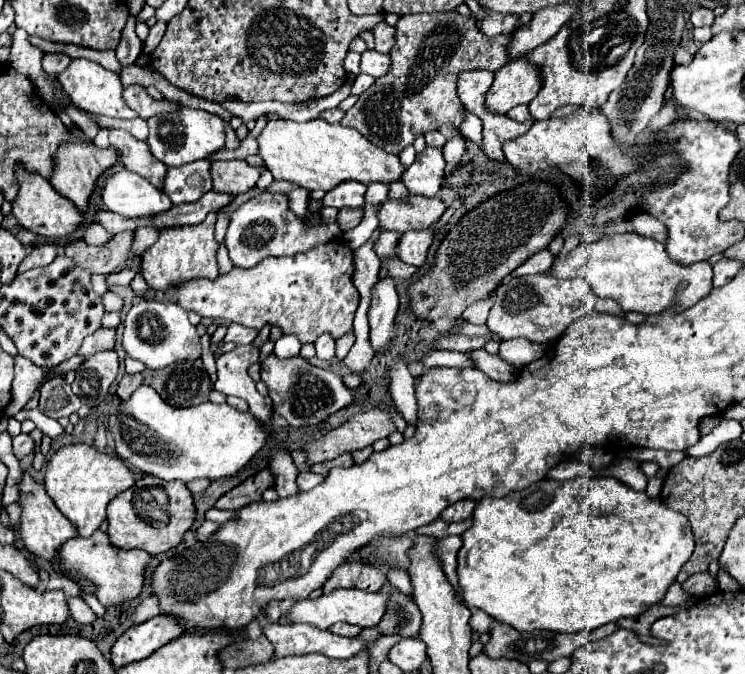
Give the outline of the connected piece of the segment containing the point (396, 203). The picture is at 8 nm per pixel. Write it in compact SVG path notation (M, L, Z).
M408 196L406 200L386 200L378 212L380 228L406 232L406 230L426 230L442 218L446 204L440 198Z

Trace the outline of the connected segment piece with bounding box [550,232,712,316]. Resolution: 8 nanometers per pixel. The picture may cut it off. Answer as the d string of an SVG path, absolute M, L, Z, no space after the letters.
M634 232L614 234L594 244L578 246L566 258L556 260L550 274L556 278L584 278L596 296L616 300L624 312L642 312L646 316L660 314L668 308L682 312L712 290L710 262L684 266L668 256L664 244Z

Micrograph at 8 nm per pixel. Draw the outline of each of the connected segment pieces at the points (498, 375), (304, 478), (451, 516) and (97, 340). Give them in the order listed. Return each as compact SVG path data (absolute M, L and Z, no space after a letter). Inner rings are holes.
M474 350L474 352L470 352L470 356L476 362L476 366L484 374L488 374L492 380L496 380L496 382L514 382L514 380L518 380L518 372L506 360L502 360L498 354L492 356L486 350Z
M302 470L302 472L298 472L298 488L302 490L302 492L306 492L306 490L310 490L310 488L314 488L316 484L322 484L322 480L324 480L324 476L320 476L320 474L314 474L314 472L310 472L310 470Z
M460 500L456 504L452 504L450 508L446 508L442 512L442 520L444 522L462 522L462 520L468 520L474 512L474 506L476 506L476 500Z
M100 328L100 330L96 330L92 336L88 336L84 340L78 354L80 356L92 356L96 352L114 350L114 344L116 344L116 330L114 328Z

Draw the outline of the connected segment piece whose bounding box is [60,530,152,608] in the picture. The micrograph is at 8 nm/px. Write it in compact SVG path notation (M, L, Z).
M102 530L94 532L94 536L90 536L90 538L82 538L82 536L72 538L60 550L62 550L60 552L62 566L78 578L86 576L86 580L92 580L92 584L96 584L96 598L106 608L130 602L140 596L140 592L144 588L146 566L152 560L152 556L144 550L120 550L120 548L112 546L108 534Z

